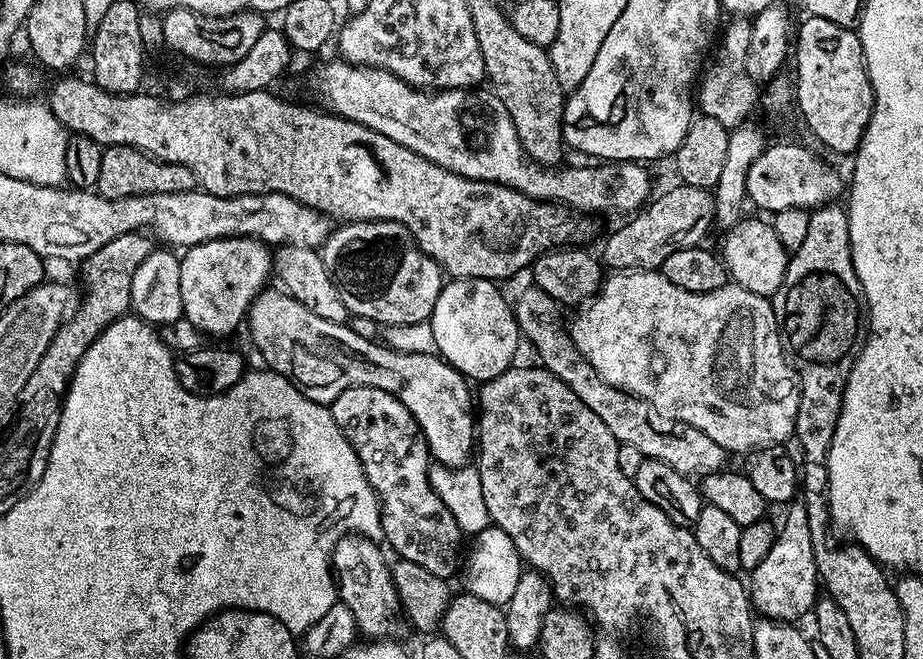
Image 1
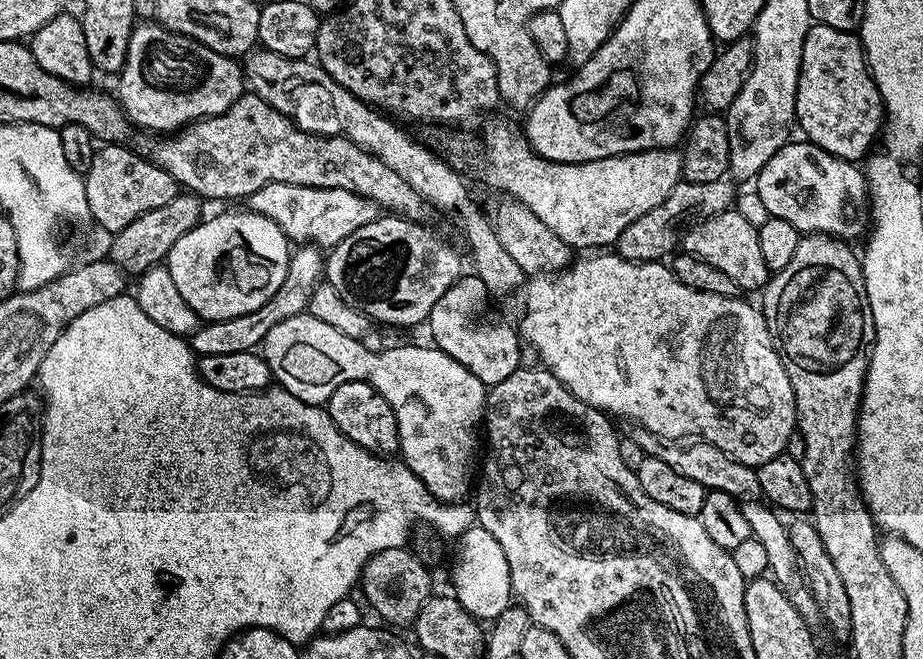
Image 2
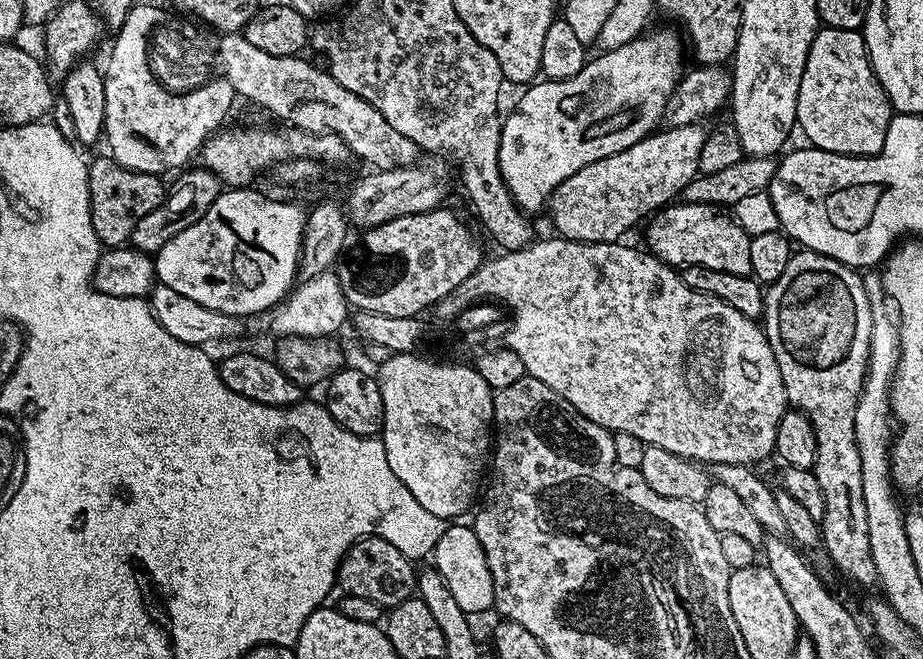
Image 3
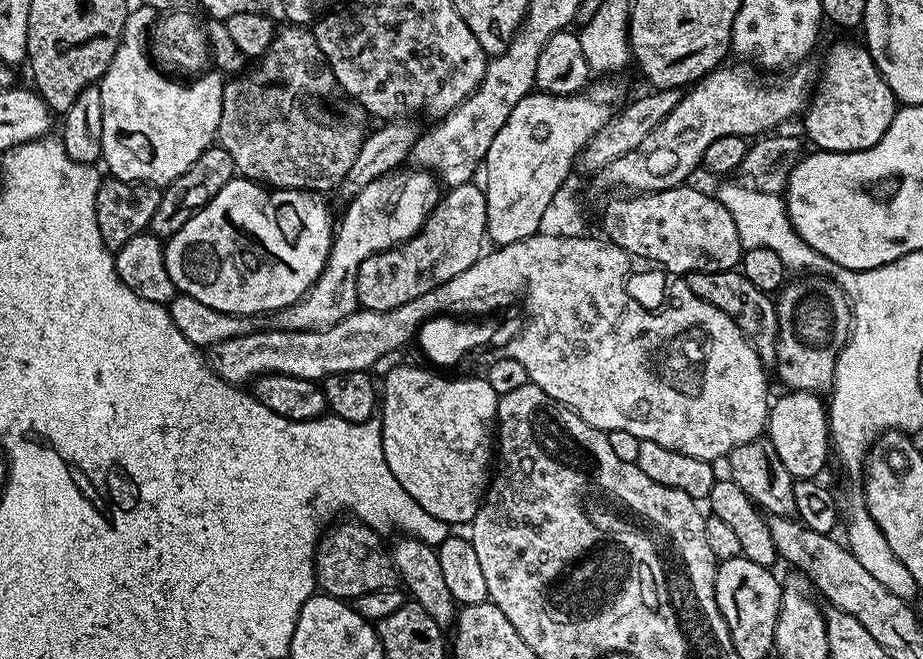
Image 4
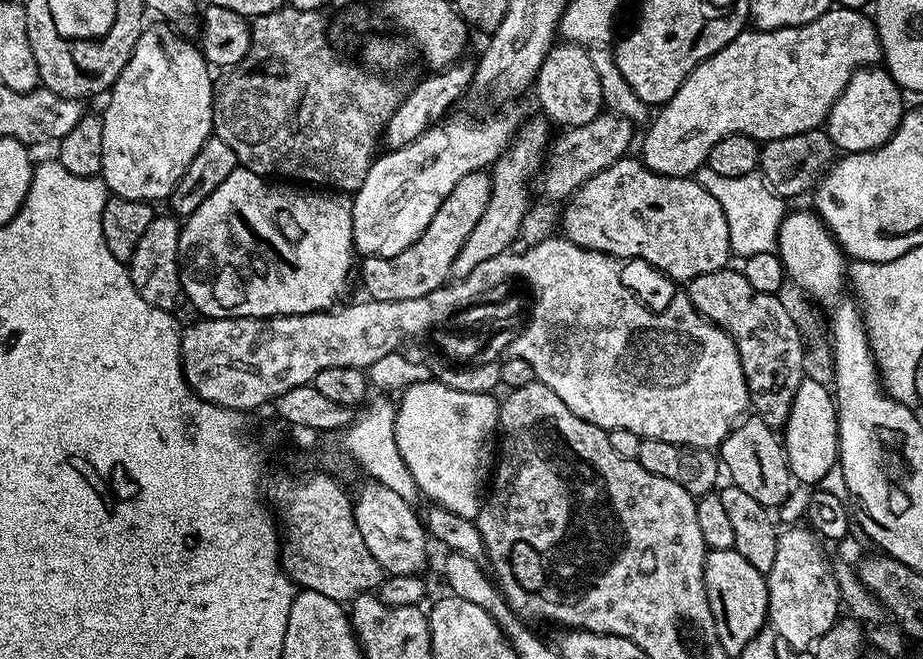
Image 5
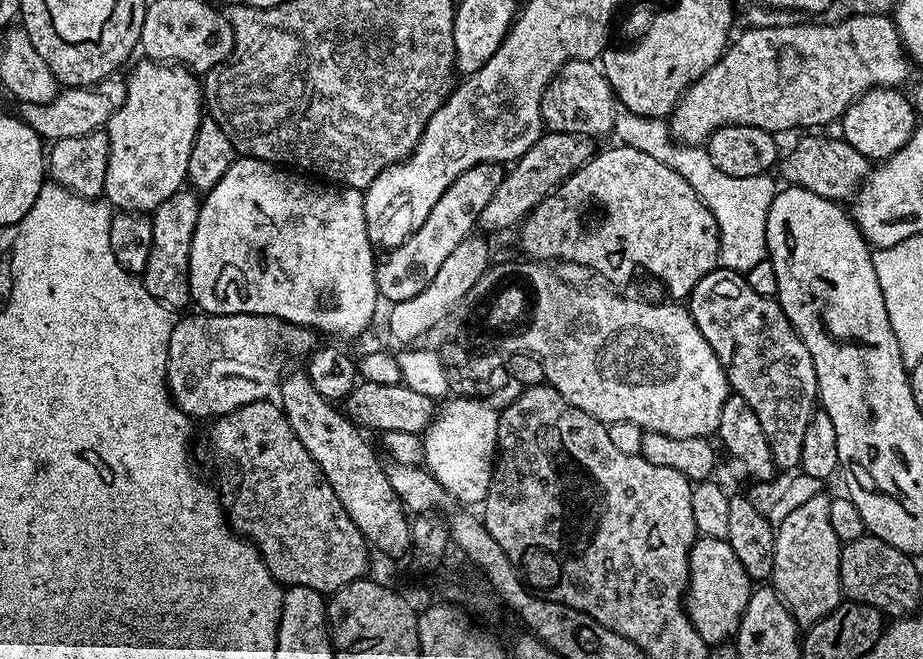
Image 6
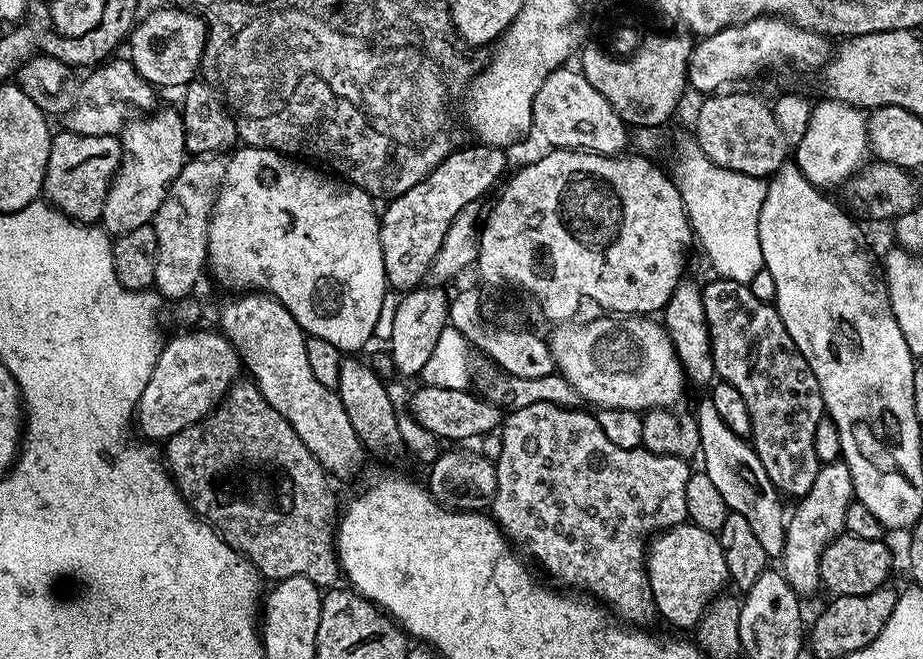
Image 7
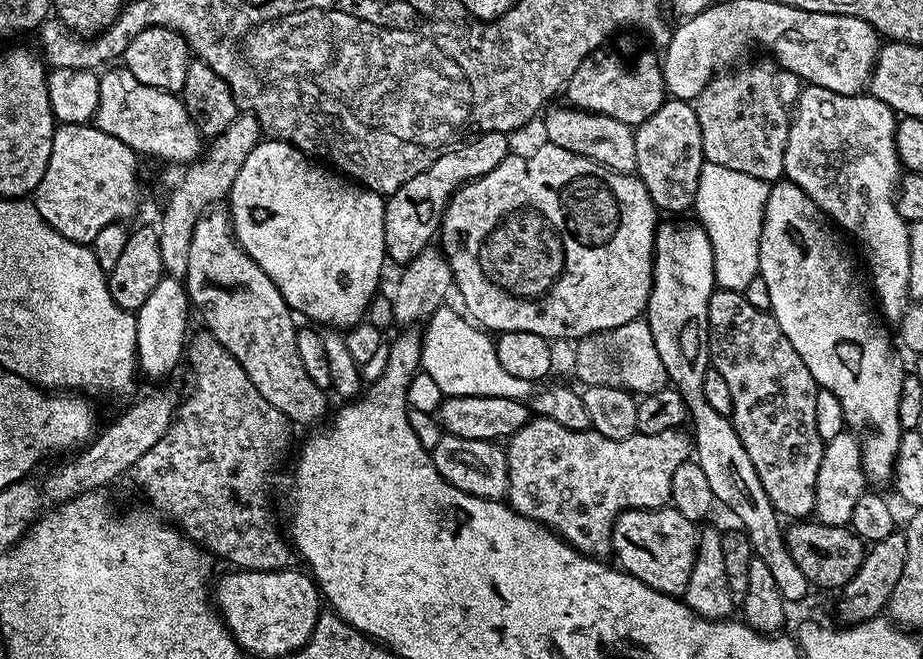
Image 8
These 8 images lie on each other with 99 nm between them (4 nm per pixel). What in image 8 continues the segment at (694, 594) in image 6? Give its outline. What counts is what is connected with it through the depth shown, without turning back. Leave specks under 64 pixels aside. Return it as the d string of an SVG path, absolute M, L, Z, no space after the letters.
M671 506L663 508L631 508L617 516L612 527L612 552L615 563L638 582L646 582L667 596L679 597L690 578L696 557L697 525L682 518Z

